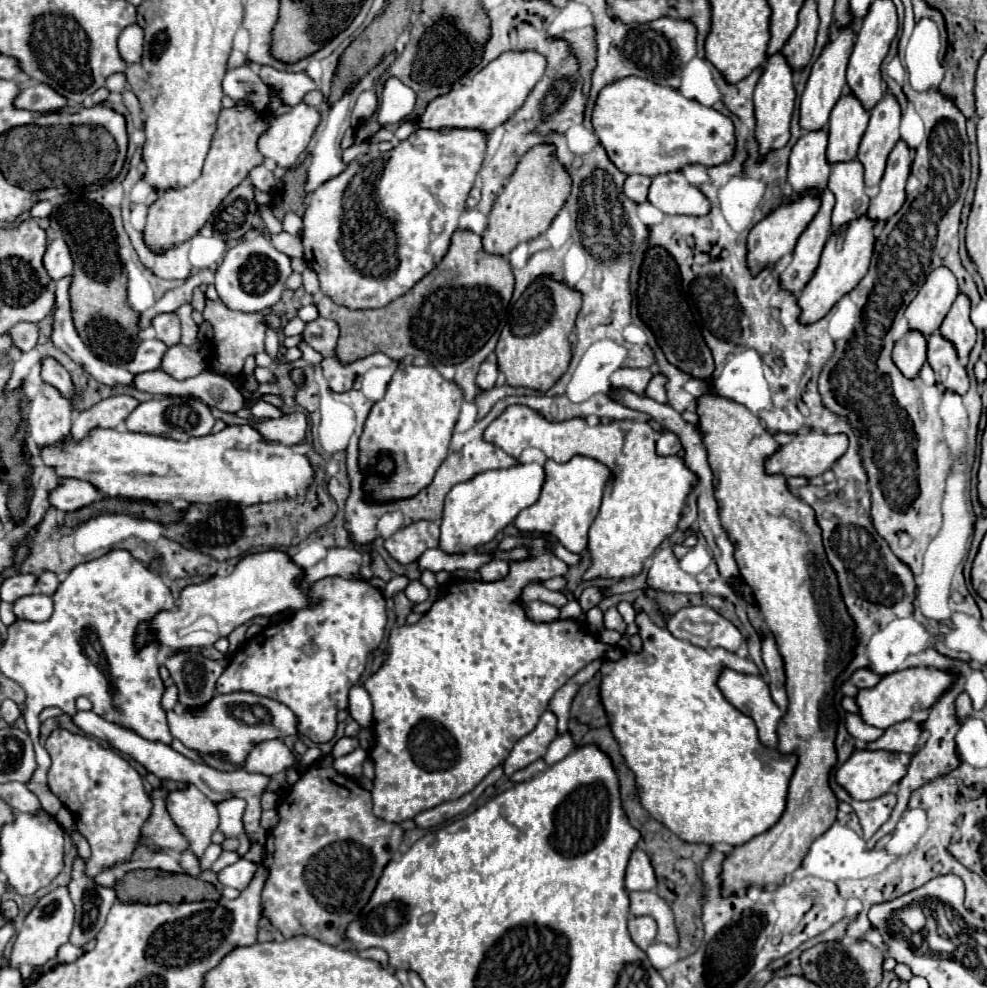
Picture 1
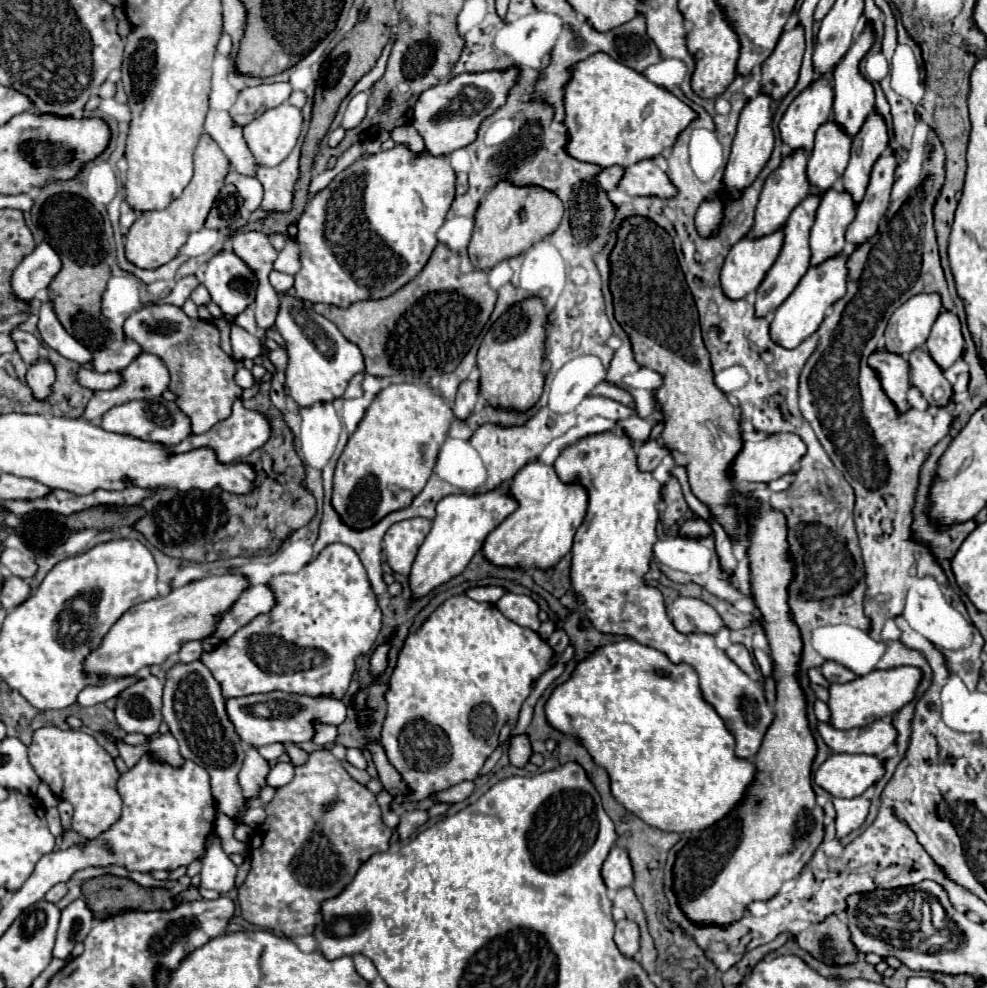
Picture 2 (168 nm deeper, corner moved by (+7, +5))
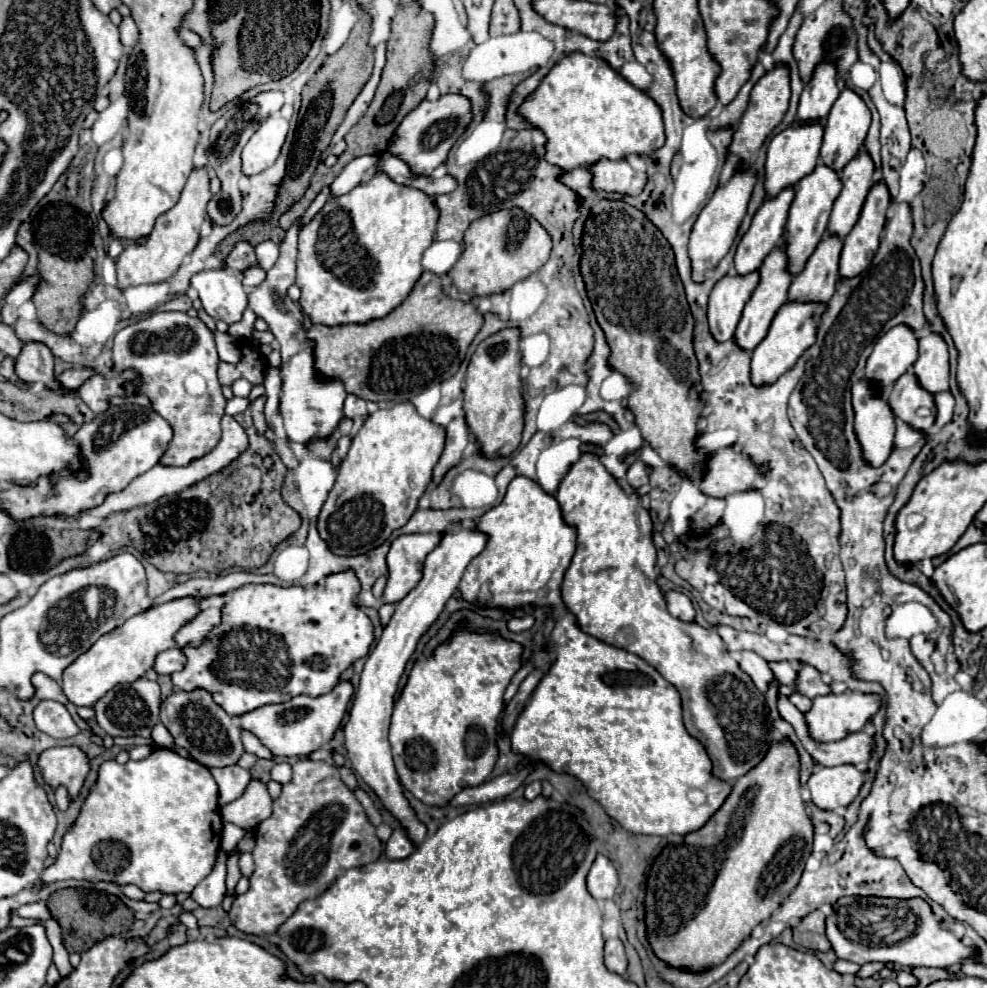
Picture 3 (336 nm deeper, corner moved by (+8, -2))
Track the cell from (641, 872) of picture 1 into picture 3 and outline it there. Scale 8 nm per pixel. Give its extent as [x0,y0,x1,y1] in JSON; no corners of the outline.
[587,855,619,901]

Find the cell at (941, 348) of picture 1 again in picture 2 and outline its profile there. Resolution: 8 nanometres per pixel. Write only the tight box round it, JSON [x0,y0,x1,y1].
[908,350,952,408]

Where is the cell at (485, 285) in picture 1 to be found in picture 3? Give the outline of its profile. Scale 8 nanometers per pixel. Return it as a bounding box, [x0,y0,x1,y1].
[307,271,483,403]

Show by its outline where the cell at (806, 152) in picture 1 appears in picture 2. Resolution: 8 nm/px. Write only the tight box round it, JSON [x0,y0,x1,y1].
[750,150,810,238]

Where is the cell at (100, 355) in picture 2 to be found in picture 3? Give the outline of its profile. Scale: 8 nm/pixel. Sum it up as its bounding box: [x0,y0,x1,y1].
[57,367,95,389]

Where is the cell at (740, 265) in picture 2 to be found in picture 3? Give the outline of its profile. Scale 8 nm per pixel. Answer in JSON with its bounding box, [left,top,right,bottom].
[709,271,759,341]

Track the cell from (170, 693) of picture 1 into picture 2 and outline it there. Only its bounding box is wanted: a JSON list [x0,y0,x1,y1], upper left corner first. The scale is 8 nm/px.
[114,674,162,736]

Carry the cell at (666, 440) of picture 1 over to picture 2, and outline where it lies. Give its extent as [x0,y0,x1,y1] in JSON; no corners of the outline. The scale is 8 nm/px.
[636,440,670,472]

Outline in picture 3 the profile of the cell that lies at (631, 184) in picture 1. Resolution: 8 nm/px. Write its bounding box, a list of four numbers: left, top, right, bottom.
[561,169,593,193]

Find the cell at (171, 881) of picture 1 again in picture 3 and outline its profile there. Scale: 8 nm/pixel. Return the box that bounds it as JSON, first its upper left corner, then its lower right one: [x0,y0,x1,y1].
[47,889,135,951]

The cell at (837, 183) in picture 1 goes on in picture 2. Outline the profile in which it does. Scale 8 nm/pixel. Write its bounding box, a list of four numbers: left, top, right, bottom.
[810,188,856,266]

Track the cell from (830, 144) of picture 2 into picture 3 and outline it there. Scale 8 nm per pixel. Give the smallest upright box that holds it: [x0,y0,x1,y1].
[785,161,843,275]

